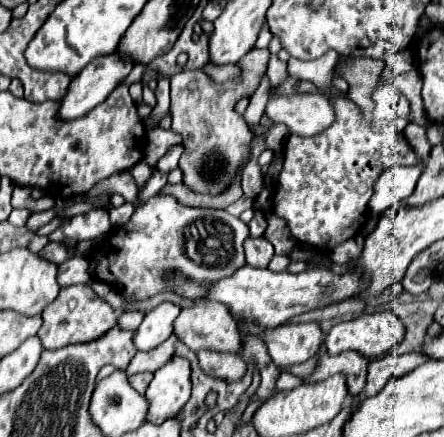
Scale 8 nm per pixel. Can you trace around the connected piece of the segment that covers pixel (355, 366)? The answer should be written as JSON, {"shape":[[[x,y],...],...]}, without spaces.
{"shape":[[[320,349],[320,365],[316,371],[306,379],[306,381],[322,381],[334,373],[346,373],[348,377],[348,393],[352,397],[360,395],[366,385],[366,375],[368,375],[368,357],[360,357],[360,353],[340,353],[338,357],[326,355],[324,349]]]}

